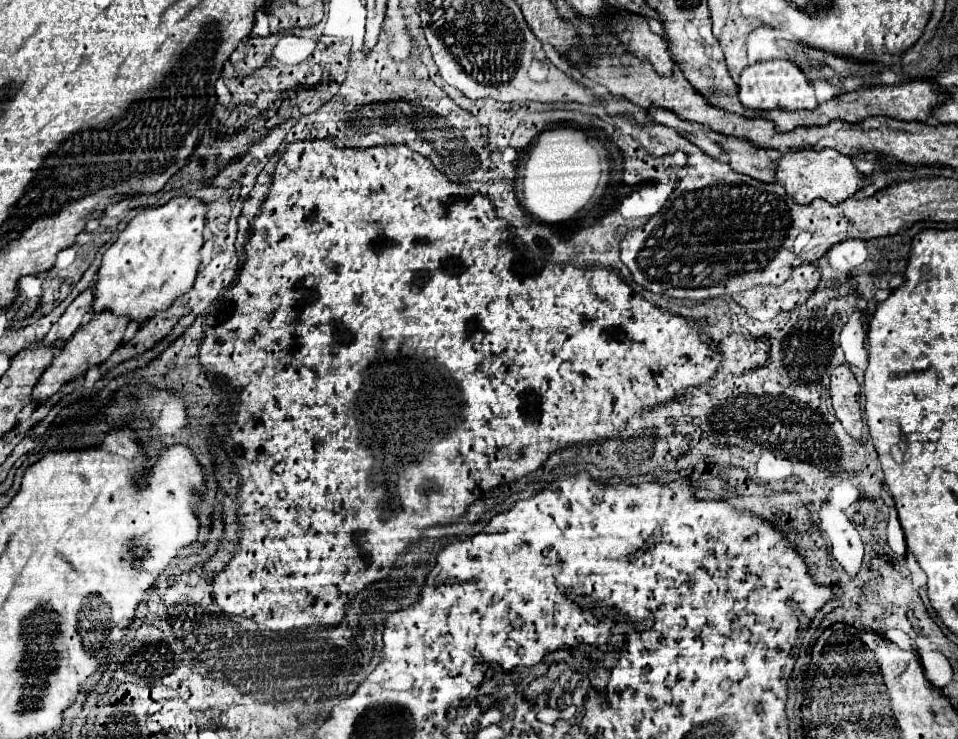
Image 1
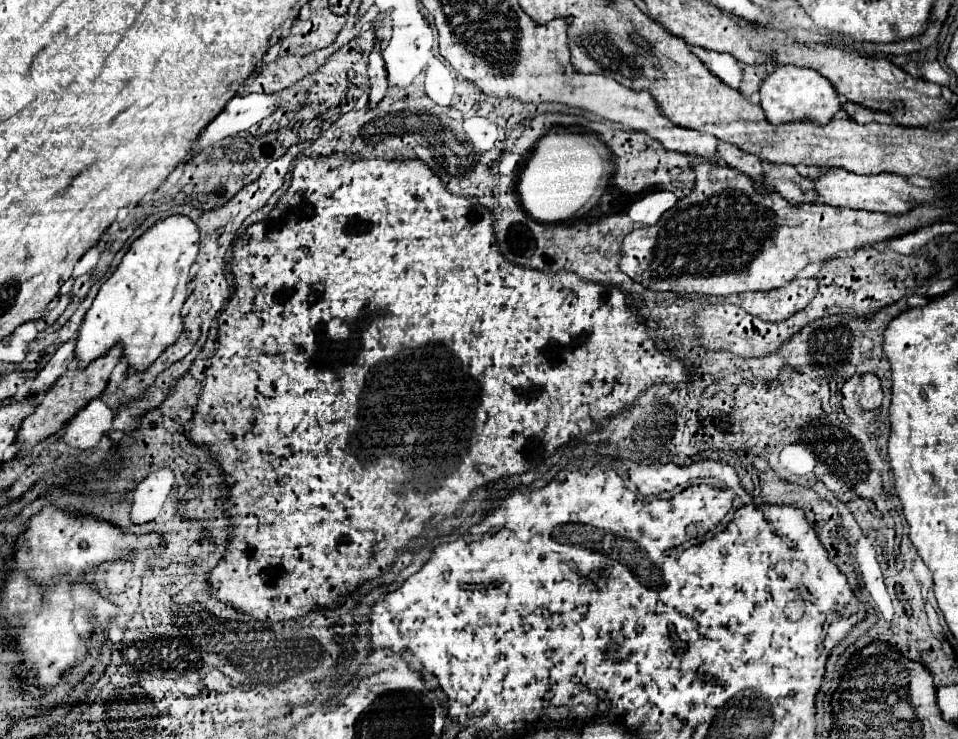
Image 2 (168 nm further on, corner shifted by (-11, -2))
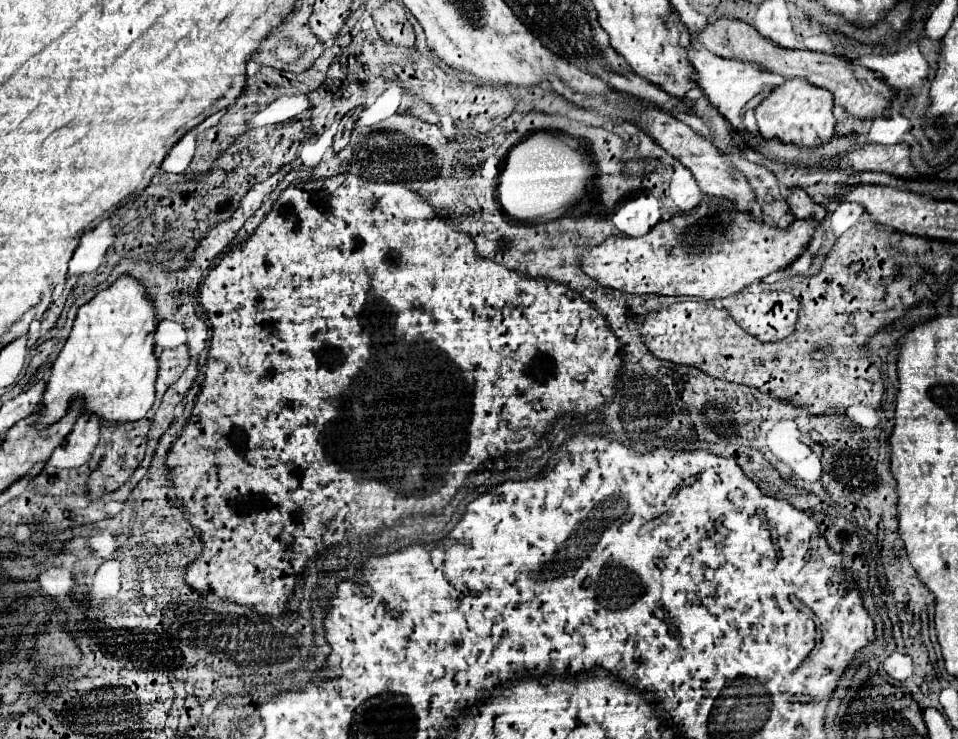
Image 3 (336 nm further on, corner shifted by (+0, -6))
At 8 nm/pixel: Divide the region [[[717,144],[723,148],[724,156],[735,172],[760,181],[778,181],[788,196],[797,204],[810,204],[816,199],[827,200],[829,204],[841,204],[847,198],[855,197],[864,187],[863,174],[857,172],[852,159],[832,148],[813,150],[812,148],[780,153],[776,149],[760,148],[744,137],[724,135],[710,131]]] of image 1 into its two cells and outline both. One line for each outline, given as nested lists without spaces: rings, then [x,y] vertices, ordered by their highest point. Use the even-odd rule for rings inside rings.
[[[710,131],[717,144],[723,148],[724,156],[735,172],[760,181],[775,181],[774,160],[780,157],[776,149],[760,148],[744,137],[724,135]]]
[[[812,148],[789,149],[789,151],[780,153],[780,157],[774,160],[773,164],[775,164],[775,181],[785,188],[788,196],[797,204],[810,204],[816,199],[827,200],[829,204],[841,204],[847,198],[855,197],[857,191],[861,191],[864,187],[863,174],[857,172],[857,168],[852,164],[852,159],[832,148],[824,148],[820,151]]]

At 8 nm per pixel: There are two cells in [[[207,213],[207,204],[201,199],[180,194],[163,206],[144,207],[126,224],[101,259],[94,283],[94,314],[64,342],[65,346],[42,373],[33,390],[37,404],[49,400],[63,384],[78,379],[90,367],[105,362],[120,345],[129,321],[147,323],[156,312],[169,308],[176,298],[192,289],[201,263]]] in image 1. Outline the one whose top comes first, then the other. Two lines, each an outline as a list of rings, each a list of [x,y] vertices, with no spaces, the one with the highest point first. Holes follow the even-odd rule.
[[[180,194],[163,206],[144,207],[104,252],[102,264],[97,272],[93,293],[93,313],[112,311],[116,315],[123,315],[129,321],[147,323],[156,312],[169,308],[176,298],[192,289],[196,281],[200,266],[202,244],[204,244],[204,229],[208,213],[207,204],[196,196]]]
[[[101,311],[92,315],[87,323],[80,326],[71,339],[65,341],[65,346],[57,352],[52,363],[42,373],[39,382],[33,390],[33,399],[39,404],[49,400],[53,394],[58,393],[60,388],[71,379],[78,379],[85,374],[90,367],[101,365],[118,348],[124,336],[124,330],[129,324],[129,319],[123,315],[116,315],[112,311]]]

